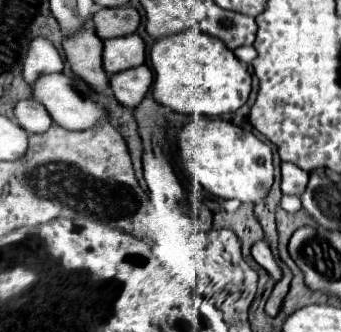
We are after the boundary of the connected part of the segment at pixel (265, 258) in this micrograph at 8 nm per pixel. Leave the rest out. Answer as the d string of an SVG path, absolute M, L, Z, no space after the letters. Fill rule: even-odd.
M259 239L259 241L253 243L253 247L251 247L251 257L253 257L263 269L267 269L269 275L271 275L275 281L281 279L281 269L277 267L277 263L275 263L271 251L269 251L267 239Z

